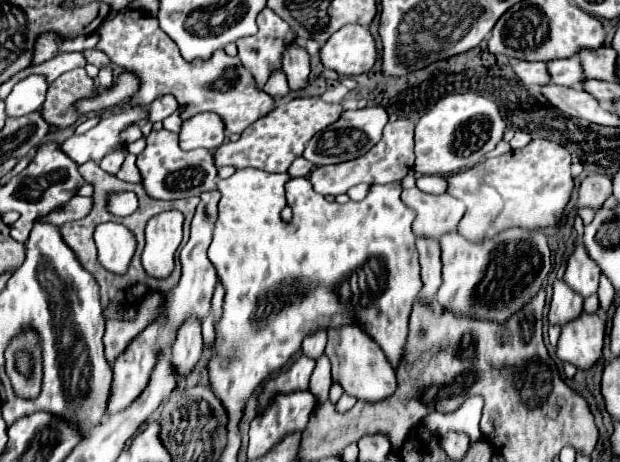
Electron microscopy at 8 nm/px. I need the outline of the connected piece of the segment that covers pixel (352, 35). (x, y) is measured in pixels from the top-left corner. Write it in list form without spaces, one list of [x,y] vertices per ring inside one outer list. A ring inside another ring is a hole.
[[[349,24],[337,30],[319,50],[325,68],[343,76],[355,76],[371,70],[377,58],[377,48],[371,32],[365,26]]]

